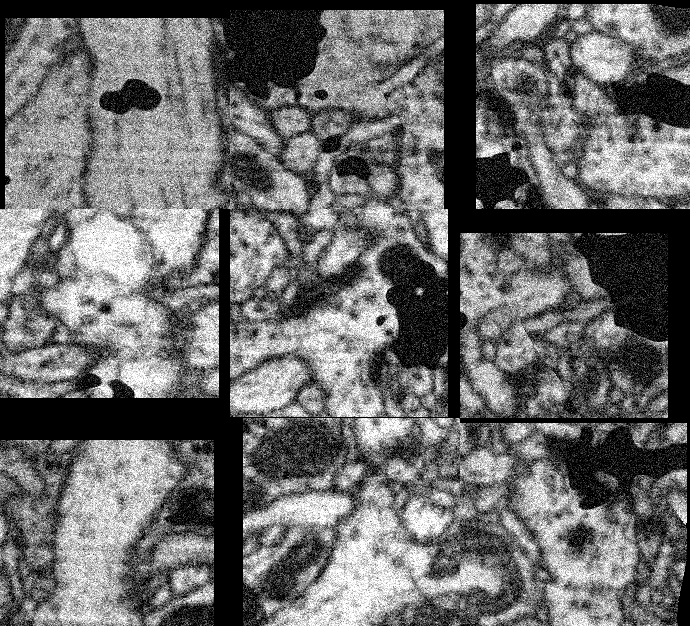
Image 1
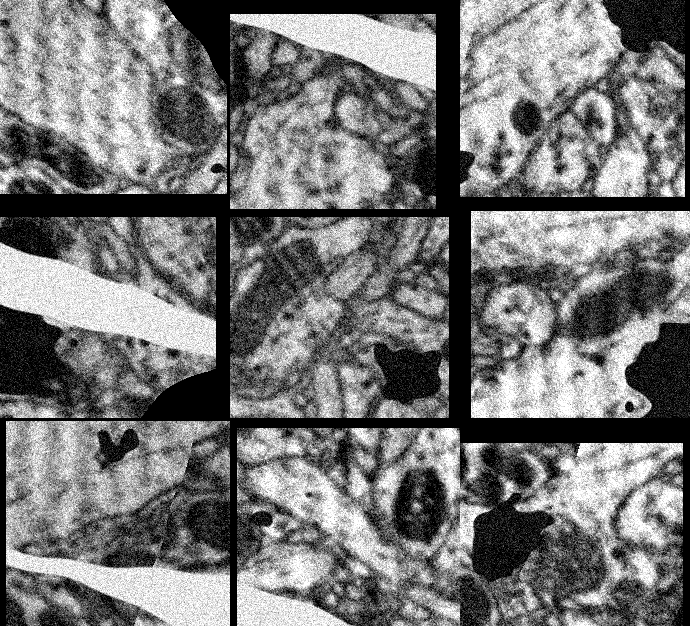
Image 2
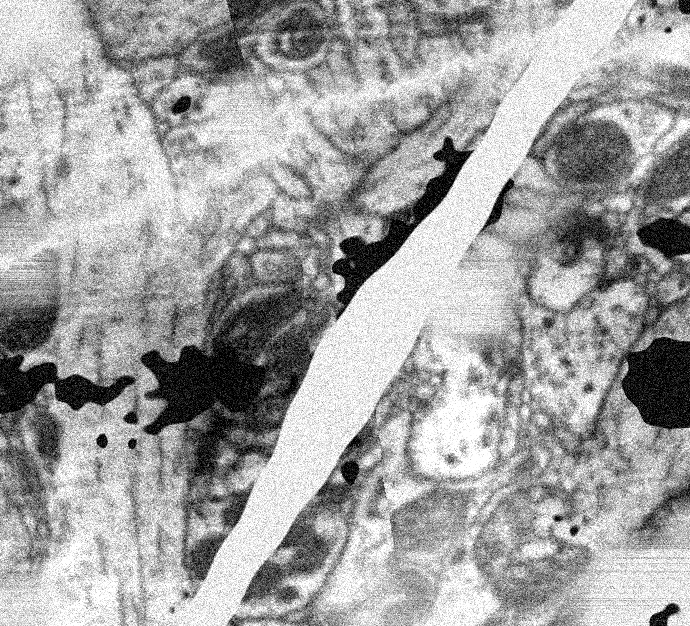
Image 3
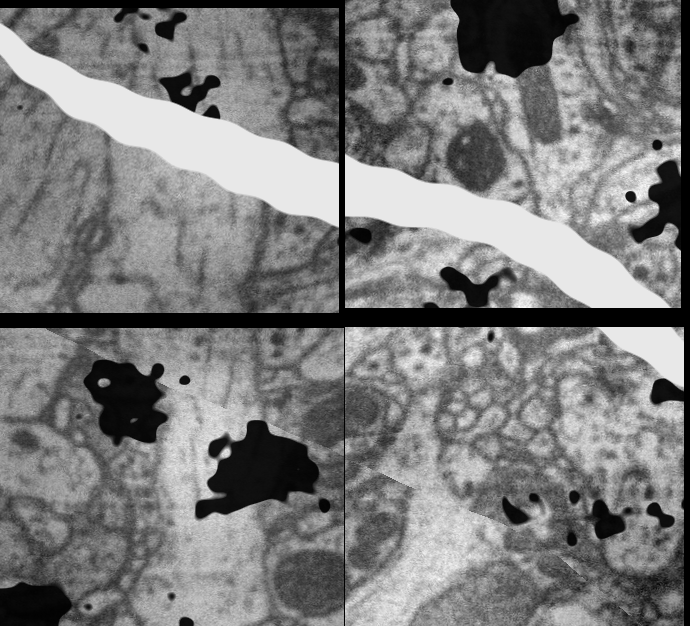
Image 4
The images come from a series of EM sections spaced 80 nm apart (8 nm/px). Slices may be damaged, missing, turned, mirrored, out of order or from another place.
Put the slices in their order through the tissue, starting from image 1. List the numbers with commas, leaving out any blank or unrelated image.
1, 4, 2, 3

